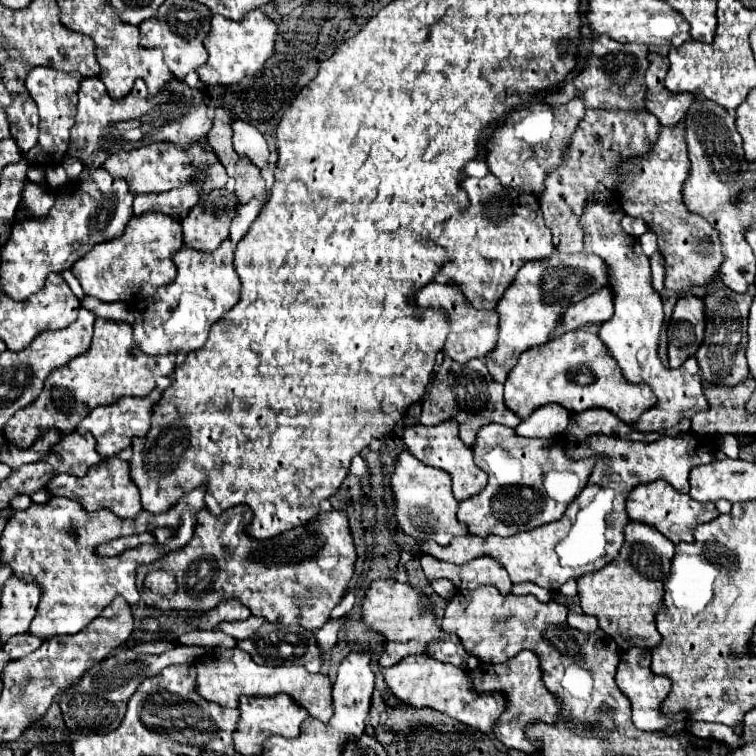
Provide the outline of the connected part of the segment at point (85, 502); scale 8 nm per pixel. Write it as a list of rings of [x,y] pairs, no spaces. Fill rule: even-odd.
[[[109,457],[109,459],[101,461],[99,465],[93,465],[89,469],[87,477],[83,477],[83,479],[77,479],[73,475],[65,475],[65,473],[55,475],[47,483],[47,493],[51,497],[77,499],[77,503],[81,503],[81,507],[85,507],[89,513],[93,513],[97,509],[109,509],[117,517],[133,517],[133,515],[141,513],[139,491],[133,485],[133,481],[129,479],[129,463],[119,457]]]

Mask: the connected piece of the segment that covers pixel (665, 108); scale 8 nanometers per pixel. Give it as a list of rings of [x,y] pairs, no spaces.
[[[649,53],[651,69],[645,79],[645,109],[653,113],[661,125],[677,125],[685,117],[689,105],[695,101],[695,95],[677,95],[665,89],[663,77],[667,73],[667,61],[659,53]]]

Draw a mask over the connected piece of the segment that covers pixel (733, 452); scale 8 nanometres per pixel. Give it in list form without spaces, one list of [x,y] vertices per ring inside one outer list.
[[[725,435],[723,443],[721,443],[721,451],[723,451],[727,457],[731,457],[731,459],[737,459],[737,457],[739,457],[739,445],[737,445],[737,441],[735,441],[733,435]]]

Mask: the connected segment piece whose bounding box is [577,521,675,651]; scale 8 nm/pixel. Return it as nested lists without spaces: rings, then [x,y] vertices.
[[[629,521],[625,525],[625,543],[619,555],[601,571],[577,579],[579,605],[583,613],[595,615],[599,619],[599,627],[615,643],[619,643],[621,651],[627,651],[629,647],[653,649],[661,641],[661,635],[655,627],[655,611],[661,609],[663,581],[669,575],[673,553],[673,543],[655,527]]]

